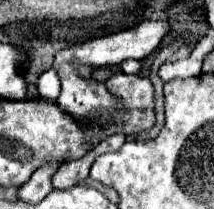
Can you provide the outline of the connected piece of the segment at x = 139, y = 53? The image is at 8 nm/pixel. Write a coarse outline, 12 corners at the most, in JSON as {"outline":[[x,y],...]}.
{"outline":[[167,24],[133,28],[77,46],[77,62],[93,68],[143,60],[159,46]]}

